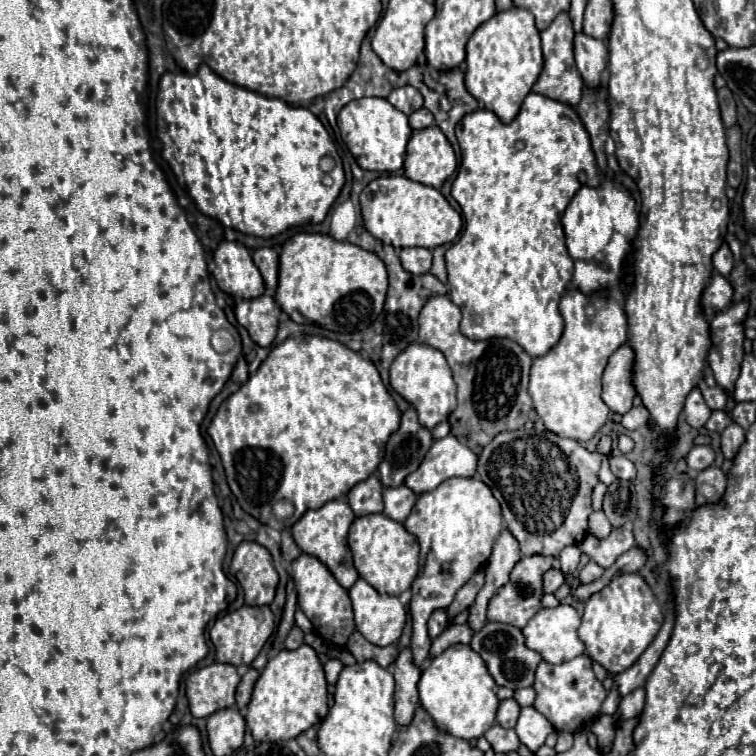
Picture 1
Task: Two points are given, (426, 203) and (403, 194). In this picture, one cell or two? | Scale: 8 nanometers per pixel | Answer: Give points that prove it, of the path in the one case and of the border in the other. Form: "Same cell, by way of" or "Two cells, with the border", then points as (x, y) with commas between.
Same cell, by way of (421, 210)

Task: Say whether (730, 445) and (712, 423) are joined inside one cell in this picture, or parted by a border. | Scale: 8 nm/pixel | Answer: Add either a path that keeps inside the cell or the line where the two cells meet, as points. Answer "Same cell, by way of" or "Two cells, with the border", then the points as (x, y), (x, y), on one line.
Two cells, with the border (720, 433), (721, 431), (723, 431), (723, 429), (725, 429), (725, 427), (728, 427), (732, 422)

